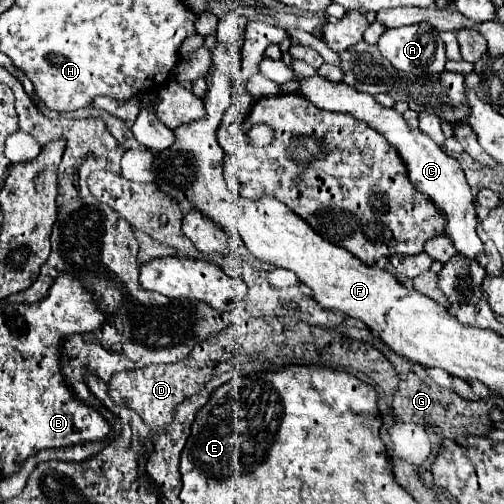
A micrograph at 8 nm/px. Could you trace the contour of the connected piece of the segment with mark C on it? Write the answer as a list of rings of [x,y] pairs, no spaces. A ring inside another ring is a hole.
[[[263,57],[261,63],[259,63],[259,73],[265,75],[267,79],[283,85],[283,83],[299,83],[299,89],[297,93],[303,95],[305,99],[309,99],[313,105],[317,105],[319,109],[325,109],[325,111],[335,111],[335,113],[347,113],[351,117],[357,117],[361,121],[365,121],[367,125],[371,125],[373,129],[377,129],[399,153],[399,157],[405,161],[405,167],[407,167],[407,175],[409,175],[409,181],[413,183],[413,187],[419,191],[419,193],[425,193],[429,195],[435,205],[447,213],[447,227],[445,227],[445,233],[455,249],[463,255],[463,257],[469,257],[469,259],[475,259],[481,251],[483,251],[483,243],[477,235],[477,213],[475,213],[475,199],[471,195],[471,187],[465,179],[465,173],[459,165],[457,159],[449,157],[431,137],[427,137],[419,127],[413,129],[407,125],[407,121],[403,119],[403,115],[399,115],[395,109],[389,109],[389,107],[383,107],[375,101],[373,95],[369,93],[357,93],[357,89],[351,89],[349,85],[345,83],[335,83],[335,81],[329,81],[321,75],[311,75],[311,77],[299,77],[283,59],[269,59],[269,57]]]

